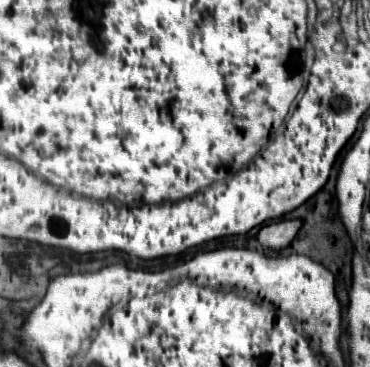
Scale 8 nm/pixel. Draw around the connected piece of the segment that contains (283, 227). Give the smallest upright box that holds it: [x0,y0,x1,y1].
[258,220,302,252]

